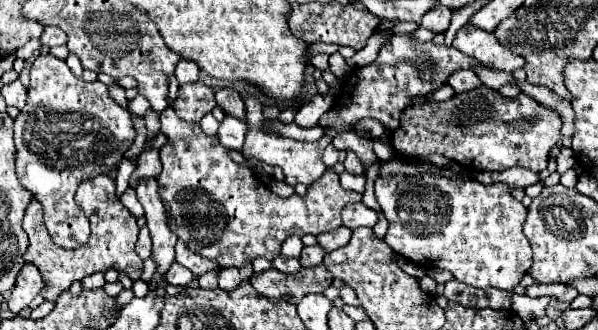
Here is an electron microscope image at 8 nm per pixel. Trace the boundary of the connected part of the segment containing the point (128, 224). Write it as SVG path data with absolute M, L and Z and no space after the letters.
M107 174L85 180L83 184L79 184L77 204L91 222L91 236L85 246L75 248L75 250L63 250L51 240L51 236L43 224L43 208L39 202L31 200L31 204L27 206L25 220L23 220L23 230L29 236L29 248L25 252L25 262L31 262L39 268L43 282L45 282L41 288L41 296L45 300L55 302L57 296L63 290L67 290L75 280L83 280L85 276L89 276L93 272L105 272L107 268L125 272L131 280L141 278L143 260L135 252L139 226L137 226L135 218L129 214L129 210L119 200L115 200L115 180L109 178Z

